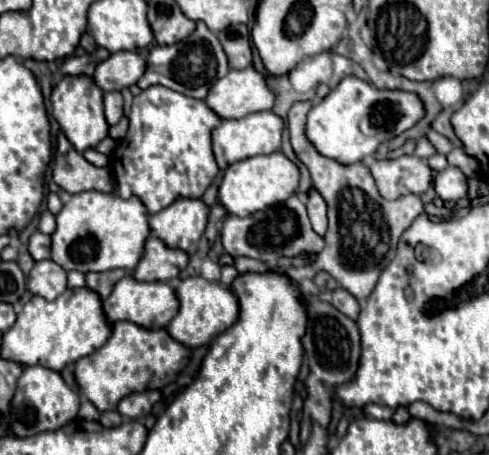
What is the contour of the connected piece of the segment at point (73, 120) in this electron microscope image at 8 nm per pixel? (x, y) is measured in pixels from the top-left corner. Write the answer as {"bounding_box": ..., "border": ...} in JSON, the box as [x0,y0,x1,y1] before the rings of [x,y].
{"bounding_box":[52,77,108,153],"border":[[[64,77],[58,81],[58,85],[52,91],[52,115],[58,121],[60,129],[68,137],[68,141],[78,149],[78,153],[84,153],[88,147],[94,149],[106,135],[108,135],[108,123],[104,119],[104,105],[102,105],[102,91],[94,85],[92,77]]]}

